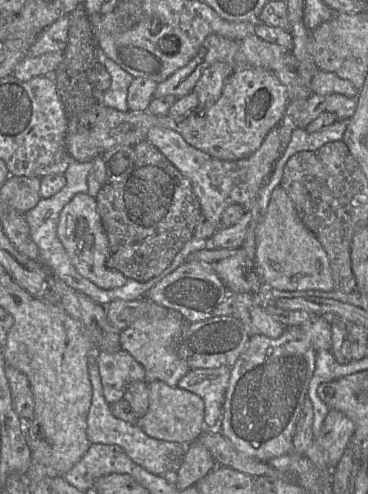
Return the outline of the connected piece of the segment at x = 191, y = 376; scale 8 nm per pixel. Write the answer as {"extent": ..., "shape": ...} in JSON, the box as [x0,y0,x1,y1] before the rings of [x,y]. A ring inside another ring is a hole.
{"extent":[177,368,231,430],"shape":[[[231,368],[191,369],[182,377],[177,387],[190,391],[203,399],[205,430],[219,430],[223,403],[231,376]]]}

